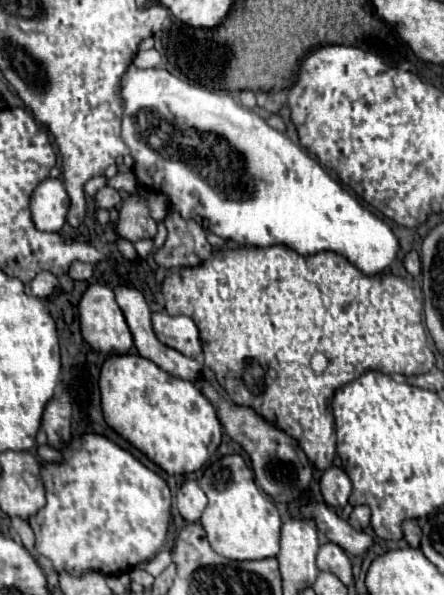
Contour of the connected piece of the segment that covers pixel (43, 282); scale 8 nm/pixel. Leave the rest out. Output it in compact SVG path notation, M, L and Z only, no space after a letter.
M42 271L42 273L38 273L38 275L32 279L32 283L28 285L28 293L30 293L32 297L50 297L50 295L54 295L54 293L58 291L58 287L60 287L58 279L56 279L52 273Z

